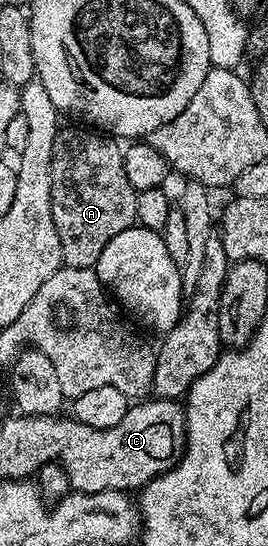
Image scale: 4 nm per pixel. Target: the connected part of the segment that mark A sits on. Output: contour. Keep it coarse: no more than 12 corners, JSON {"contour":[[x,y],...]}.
{"contour":[[64,129],[50,169],[63,266],[136,223],[124,147]]}

